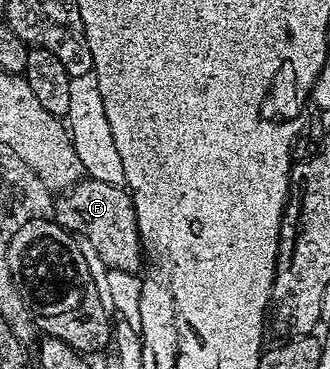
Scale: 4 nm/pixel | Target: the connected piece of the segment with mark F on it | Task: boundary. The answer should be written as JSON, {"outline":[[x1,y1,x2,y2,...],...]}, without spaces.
{"outline":[[87,178,62,191,58,198,64,210,63,229,93,244,102,260,145,260,143,245,139,242,135,205,123,186,101,184,101,180]]}

